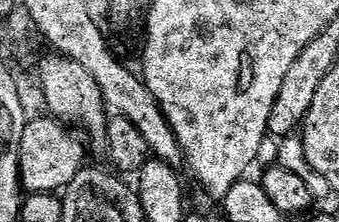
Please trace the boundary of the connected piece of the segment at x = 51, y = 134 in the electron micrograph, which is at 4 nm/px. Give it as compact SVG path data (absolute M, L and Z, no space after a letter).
M45 117L38 118L35 122L34 119L27 121L24 136L20 140L22 188L27 195L65 191L66 186L72 184L72 180L76 180L76 176L88 162L86 159L87 143L73 129L67 128L59 122L57 118Z

